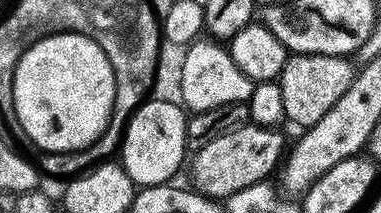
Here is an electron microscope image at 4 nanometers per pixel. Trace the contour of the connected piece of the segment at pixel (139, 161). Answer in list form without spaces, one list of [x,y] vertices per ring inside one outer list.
[[[152,98],[145,101],[138,108],[137,112],[129,119],[129,125],[123,129],[125,141],[121,144],[121,157],[119,163],[125,172],[134,182],[134,185],[153,187],[156,184],[168,184],[174,178],[173,175],[181,168],[181,163],[186,163],[187,149],[185,146],[185,121],[187,112],[181,104],[172,104],[171,102],[159,102]]]

